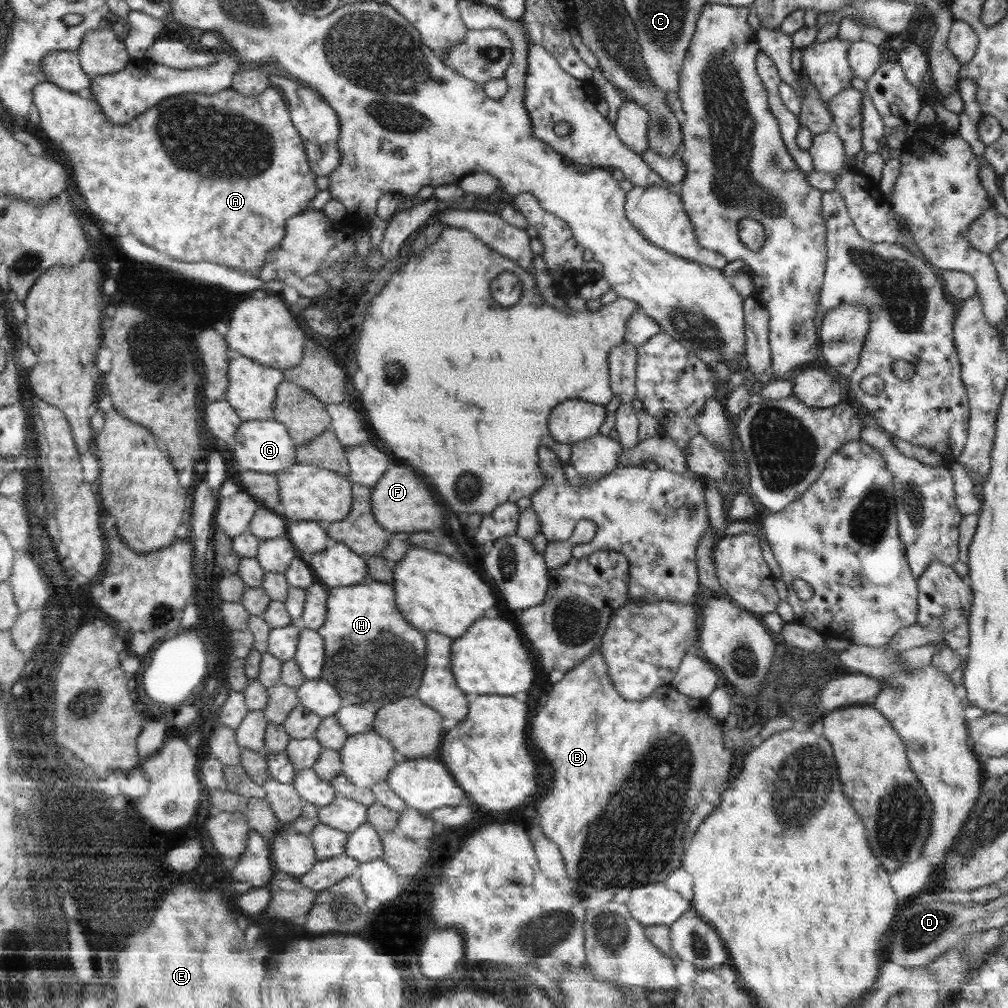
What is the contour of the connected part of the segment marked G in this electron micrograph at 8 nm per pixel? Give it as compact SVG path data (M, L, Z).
M273 418L257 421L242 421L235 430L234 440L230 443L236 464L244 466L244 470L276 474L281 470L296 464L296 444L289 434L289 430L281 422Z

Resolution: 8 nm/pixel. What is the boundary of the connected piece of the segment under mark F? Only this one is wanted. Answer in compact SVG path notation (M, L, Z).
M390 465L371 488L371 507L380 526L393 534L428 532L444 524L444 512L428 490L428 483L408 468L394 468Z

